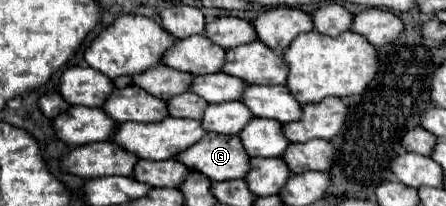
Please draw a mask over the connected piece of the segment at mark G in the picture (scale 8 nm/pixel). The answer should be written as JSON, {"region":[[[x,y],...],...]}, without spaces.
{"region":[[[207,132],[199,144],[187,148],[181,156],[175,156],[175,160],[181,160],[187,168],[209,176],[213,182],[245,178],[251,168],[251,156],[247,156],[239,136],[213,132]]]}

